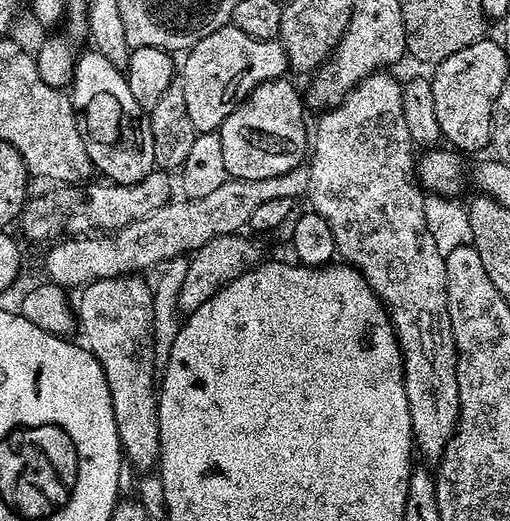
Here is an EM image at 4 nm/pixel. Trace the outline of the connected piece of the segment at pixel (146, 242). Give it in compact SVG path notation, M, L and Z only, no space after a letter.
M301 166L286 174L278 174L278 178L258 178L257 180L233 180L229 178L225 184L218 186L206 198L173 199L166 206L154 210L154 214L146 214L146 218L138 218L125 228L118 228L111 234L92 234L87 238L64 238L53 243L44 256L44 272L49 281L59 284L65 290L76 290L93 280L110 280L121 274L144 274L147 268L163 265L181 254L191 254L206 246L210 238L237 235L247 225L250 214L258 210L273 198L299 198L308 191L308 168Z

